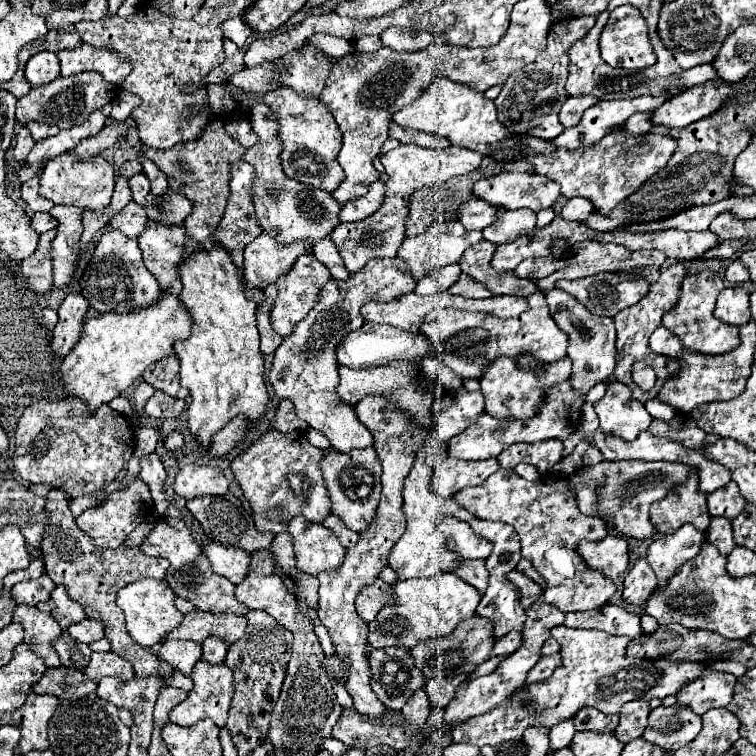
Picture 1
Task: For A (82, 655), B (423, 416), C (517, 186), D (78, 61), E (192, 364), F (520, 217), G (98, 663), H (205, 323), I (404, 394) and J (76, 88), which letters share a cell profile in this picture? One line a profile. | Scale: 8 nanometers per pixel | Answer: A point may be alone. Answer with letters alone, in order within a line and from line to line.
A
B I
C
D
E H
F
G
J

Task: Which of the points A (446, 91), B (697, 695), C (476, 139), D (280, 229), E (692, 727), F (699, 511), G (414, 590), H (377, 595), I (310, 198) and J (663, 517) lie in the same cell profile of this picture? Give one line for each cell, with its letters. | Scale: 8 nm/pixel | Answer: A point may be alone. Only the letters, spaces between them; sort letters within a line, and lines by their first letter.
A C
B
D I
E
F J
G
H

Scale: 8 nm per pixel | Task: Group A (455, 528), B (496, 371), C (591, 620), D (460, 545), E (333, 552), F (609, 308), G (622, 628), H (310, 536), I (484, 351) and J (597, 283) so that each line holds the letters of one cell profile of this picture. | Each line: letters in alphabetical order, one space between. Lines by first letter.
A D
B
C G
E H
F J
I

